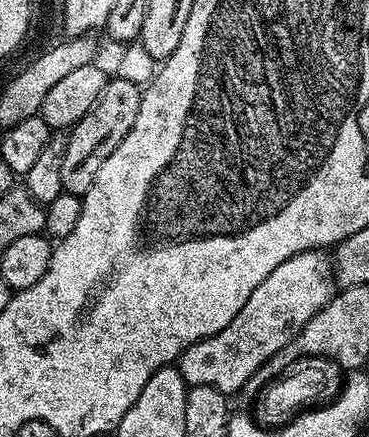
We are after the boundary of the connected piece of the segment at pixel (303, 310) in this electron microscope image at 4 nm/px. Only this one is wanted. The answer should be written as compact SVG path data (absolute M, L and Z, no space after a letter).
M325 251L301 252L288 258L288 262L280 262L280 266L248 294L248 302L244 302L240 314L236 314L224 330L196 341L182 352L176 361L178 373L192 388L212 386L227 394L240 391L253 381L256 370L260 370L272 354L284 350L284 346L304 330L309 320L333 298L335 291L332 260Z

